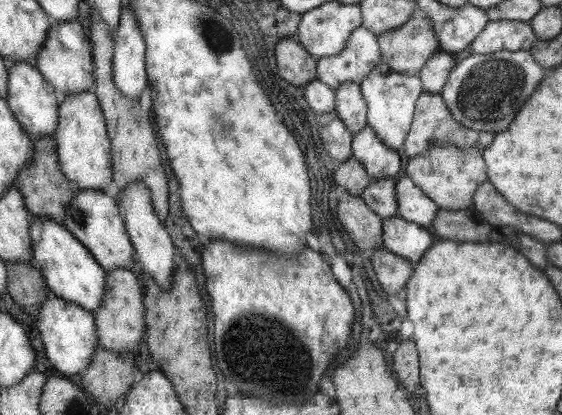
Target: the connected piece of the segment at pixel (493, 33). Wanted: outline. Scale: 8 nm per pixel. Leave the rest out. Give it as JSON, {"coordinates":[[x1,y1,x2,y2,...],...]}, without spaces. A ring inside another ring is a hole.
{"coordinates":[[489,21,489,24,471,41,473,53,489,54,499,50,515,52,530,50,535,36,529,23,517,21]]}

